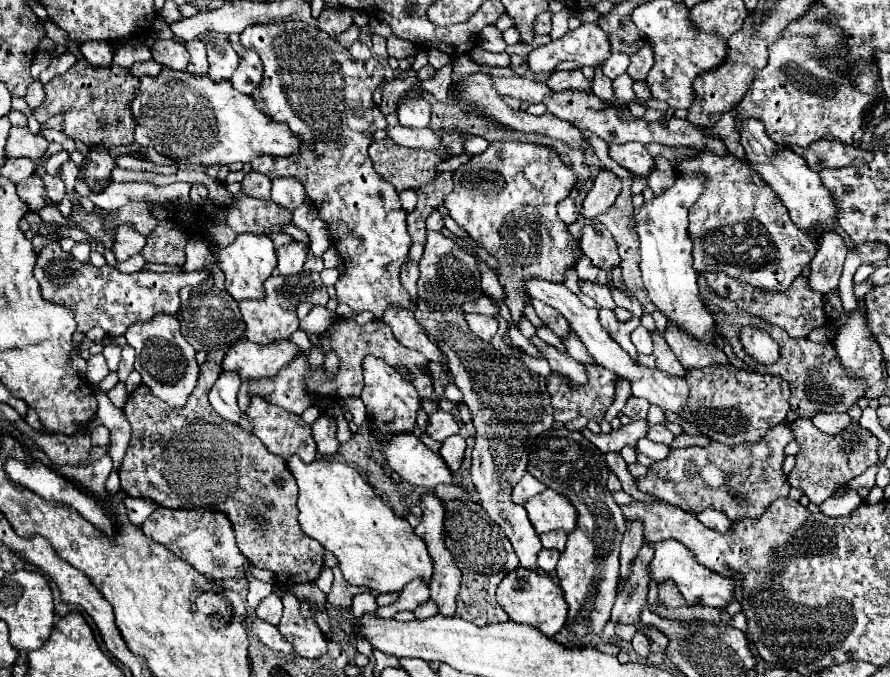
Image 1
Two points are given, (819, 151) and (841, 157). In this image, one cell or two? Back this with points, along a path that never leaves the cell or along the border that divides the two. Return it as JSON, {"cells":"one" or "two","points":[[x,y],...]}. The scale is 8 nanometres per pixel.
{"cells":"one","points":[[830,155]]}

